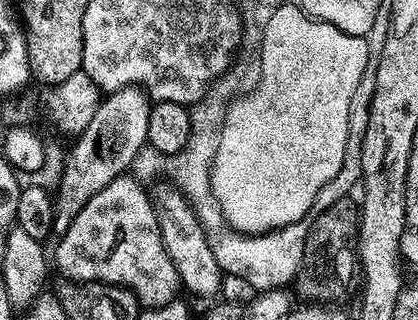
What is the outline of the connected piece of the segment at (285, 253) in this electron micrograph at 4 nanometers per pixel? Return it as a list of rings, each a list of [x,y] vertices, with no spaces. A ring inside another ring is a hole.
[[[210,194],[208,201],[216,213],[216,221],[204,230],[206,237],[214,237],[208,242],[210,251],[214,251],[214,259],[218,259],[221,271],[232,276],[242,276],[258,291],[283,289],[295,282],[300,264],[304,262],[304,244],[308,234],[312,232],[312,221],[309,218],[293,220],[285,229],[272,229],[268,233],[240,233],[234,226],[229,225],[218,199]]]

